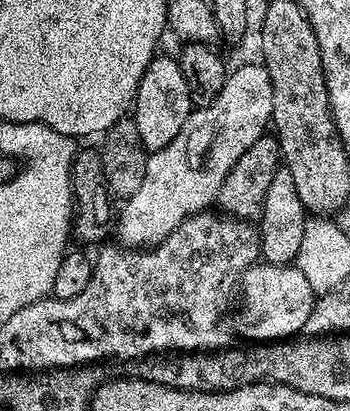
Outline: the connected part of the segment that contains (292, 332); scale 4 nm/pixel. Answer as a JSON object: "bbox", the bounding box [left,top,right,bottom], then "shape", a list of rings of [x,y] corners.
{"bbox":[241,260,315,344],"shape":[[[264,260],[258,261],[256,266],[247,271],[243,294],[244,290],[245,307],[241,310],[241,318],[249,325],[249,334],[253,337],[250,339],[258,343],[272,344],[300,335],[313,314],[315,295],[297,264],[276,266]]]}

